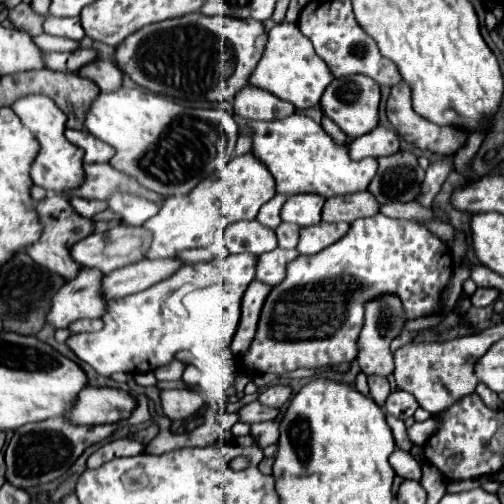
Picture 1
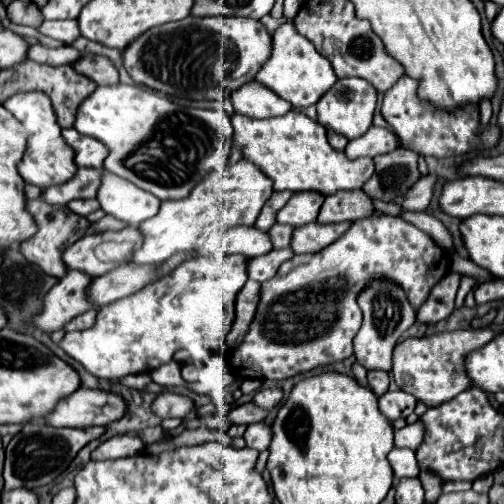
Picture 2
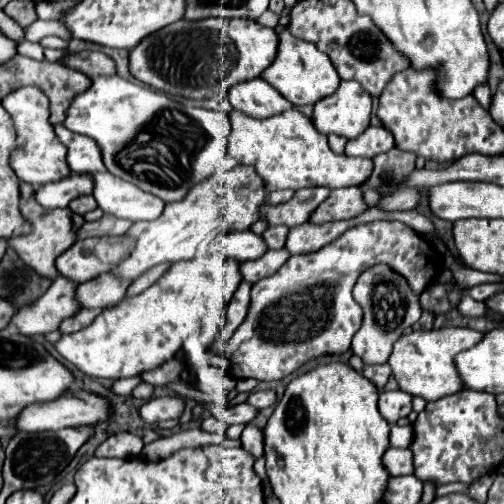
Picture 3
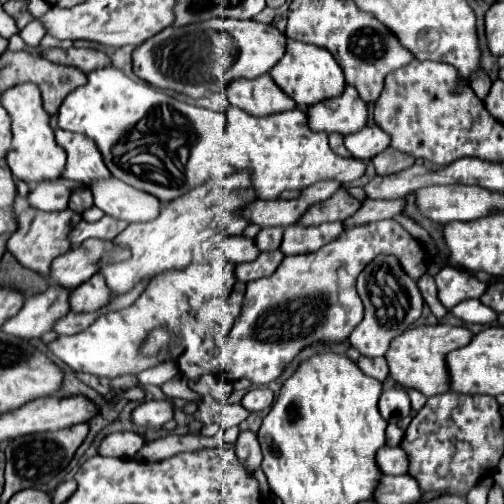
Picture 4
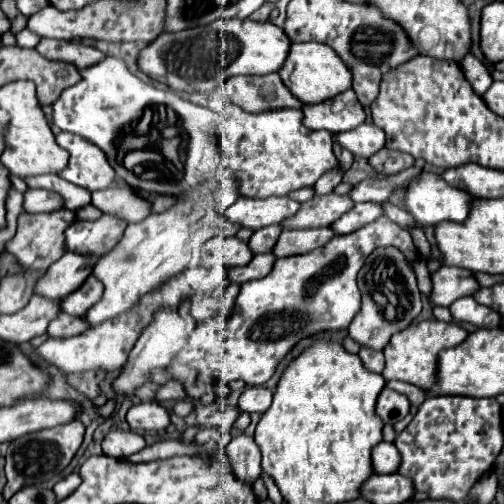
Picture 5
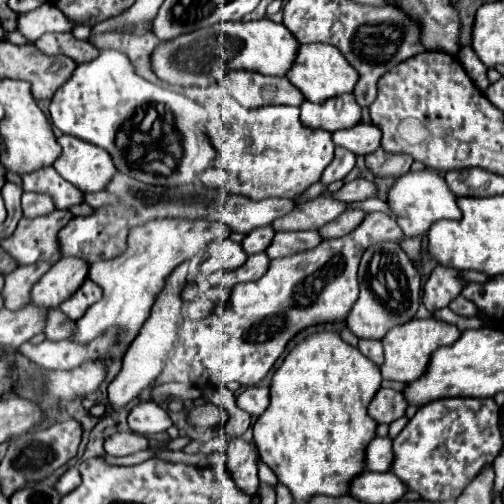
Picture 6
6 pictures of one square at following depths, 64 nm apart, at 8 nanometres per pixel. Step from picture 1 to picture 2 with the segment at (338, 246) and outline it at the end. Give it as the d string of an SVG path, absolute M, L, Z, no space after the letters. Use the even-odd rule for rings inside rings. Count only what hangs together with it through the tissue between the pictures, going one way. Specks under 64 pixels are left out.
M362 218L332 246L316 254L294 256L272 280L260 284L256 316L244 340L232 348L230 366L238 378L284 380L334 360L352 356L352 338L362 326L356 294L378 276L398 282L414 308L426 300L430 288L448 272L446 252L422 230L396 218Z

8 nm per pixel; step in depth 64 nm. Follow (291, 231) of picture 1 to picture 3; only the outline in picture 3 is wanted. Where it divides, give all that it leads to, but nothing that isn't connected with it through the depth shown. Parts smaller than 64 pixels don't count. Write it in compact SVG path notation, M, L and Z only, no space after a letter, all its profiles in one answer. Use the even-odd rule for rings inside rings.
M270 226L270 228L266 228L262 238L264 238L268 248L284 248L286 234L288 234L286 226Z

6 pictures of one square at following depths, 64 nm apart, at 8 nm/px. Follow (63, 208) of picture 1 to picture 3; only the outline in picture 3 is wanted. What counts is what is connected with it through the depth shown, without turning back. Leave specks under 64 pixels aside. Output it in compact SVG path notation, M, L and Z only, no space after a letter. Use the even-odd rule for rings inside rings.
M28 200L22 208L20 208L22 216L32 224L32 232L10 238L8 246L16 248L16 254L20 256L20 260L24 260L24 264L28 264L30 268L34 268L36 272L40 272L40 276L44 278L58 278L54 260L56 256L60 256L64 250L68 250L72 246L72 242L76 242L76 230L84 224L84 218L74 214L70 208L56 208L56 210L46 210L40 204L36 204L34 200Z

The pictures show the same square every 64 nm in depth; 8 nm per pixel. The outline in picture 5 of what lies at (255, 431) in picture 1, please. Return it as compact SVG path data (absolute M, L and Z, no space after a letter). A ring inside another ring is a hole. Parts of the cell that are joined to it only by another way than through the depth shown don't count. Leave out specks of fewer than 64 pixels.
M244 434L234 436L226 448L226 454L238 480L248 484L254 484L258 480L262 468L260 468L260 450L254 438L248 438Z

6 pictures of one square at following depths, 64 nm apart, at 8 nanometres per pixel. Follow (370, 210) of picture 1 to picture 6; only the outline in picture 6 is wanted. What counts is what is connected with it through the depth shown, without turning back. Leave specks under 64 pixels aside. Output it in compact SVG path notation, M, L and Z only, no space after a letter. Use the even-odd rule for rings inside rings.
M318 196L314 200L296 204L288 216L282 216L280 220L272 222L274 232L282 230L318 230L320 226L332 222L346 210L346 204L332 200L328 196Z

